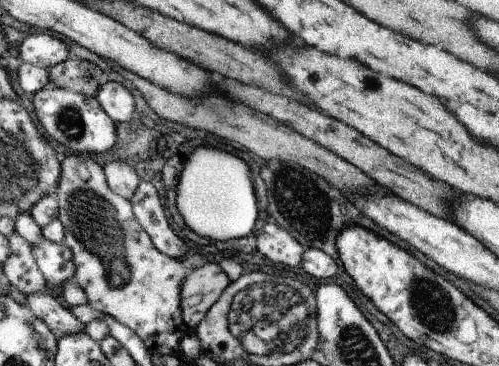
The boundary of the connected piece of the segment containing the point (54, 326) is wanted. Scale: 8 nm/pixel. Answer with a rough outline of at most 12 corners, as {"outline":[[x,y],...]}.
{"outline":[[51,291],[26,295],[26,302],[57,338],[84,333]]}

